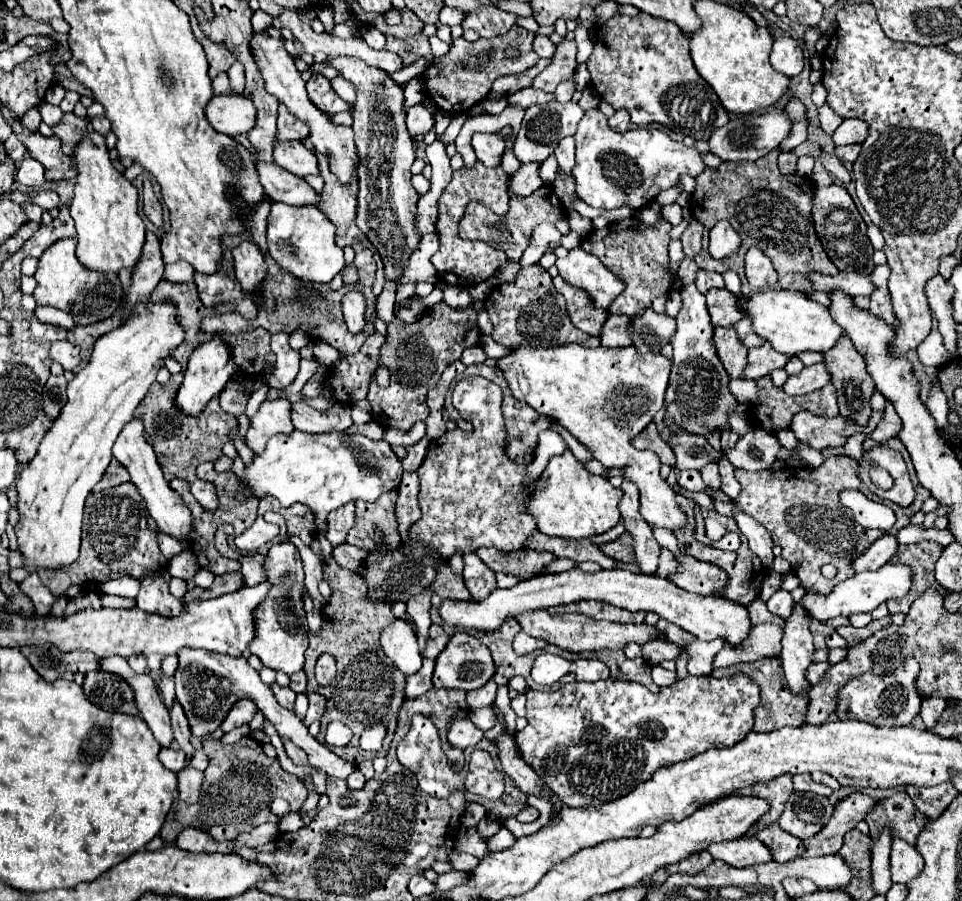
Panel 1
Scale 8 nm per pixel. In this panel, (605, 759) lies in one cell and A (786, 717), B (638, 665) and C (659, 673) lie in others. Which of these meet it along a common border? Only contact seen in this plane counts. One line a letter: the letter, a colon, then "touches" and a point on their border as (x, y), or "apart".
A: touches (760, 694)
B: touches (636, 682)
C: touches (668, 686)

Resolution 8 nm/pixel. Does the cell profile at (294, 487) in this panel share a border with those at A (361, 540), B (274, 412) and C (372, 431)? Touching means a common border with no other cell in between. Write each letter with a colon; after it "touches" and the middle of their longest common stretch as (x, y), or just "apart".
A: touches (376, 499)
B: touches (270, 437)
C: touches (371, 438)

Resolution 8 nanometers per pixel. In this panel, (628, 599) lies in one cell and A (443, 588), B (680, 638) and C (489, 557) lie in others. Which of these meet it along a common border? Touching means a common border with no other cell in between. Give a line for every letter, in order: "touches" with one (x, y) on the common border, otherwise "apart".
A: touches (453, 601)
B: touches (678, 626)
C: touches (531, 576)

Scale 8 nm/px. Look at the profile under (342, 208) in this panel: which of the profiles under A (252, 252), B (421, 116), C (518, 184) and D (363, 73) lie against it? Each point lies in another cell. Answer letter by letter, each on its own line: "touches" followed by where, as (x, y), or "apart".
A: apart
B: apart
C: apart
D: touches (355, 215)

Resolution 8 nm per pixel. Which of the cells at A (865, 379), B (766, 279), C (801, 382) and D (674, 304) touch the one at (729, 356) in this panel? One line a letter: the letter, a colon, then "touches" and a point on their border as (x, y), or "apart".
A: apart
B: apart
C: apart
D: apart

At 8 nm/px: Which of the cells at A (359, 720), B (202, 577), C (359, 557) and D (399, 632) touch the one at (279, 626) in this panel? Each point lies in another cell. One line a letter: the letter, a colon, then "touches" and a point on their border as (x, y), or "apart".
A: touches (305, 650)
B: apart
C: apart
D: apart

